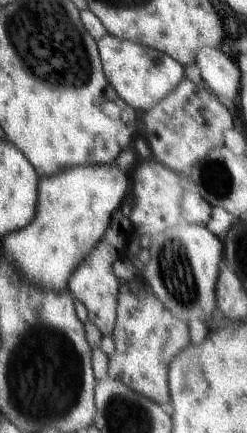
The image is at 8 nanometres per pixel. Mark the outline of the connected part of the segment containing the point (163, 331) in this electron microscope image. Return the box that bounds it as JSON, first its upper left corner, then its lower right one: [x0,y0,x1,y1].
[108,274,191,405]

